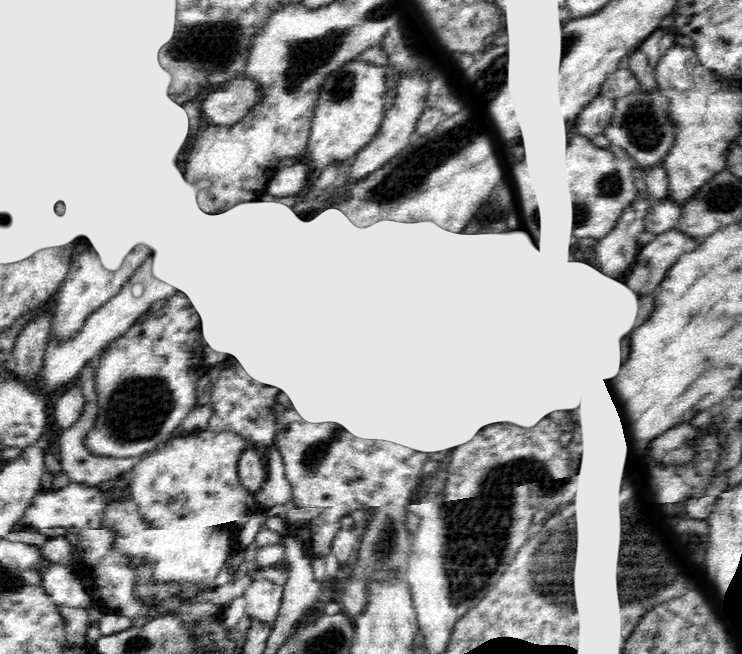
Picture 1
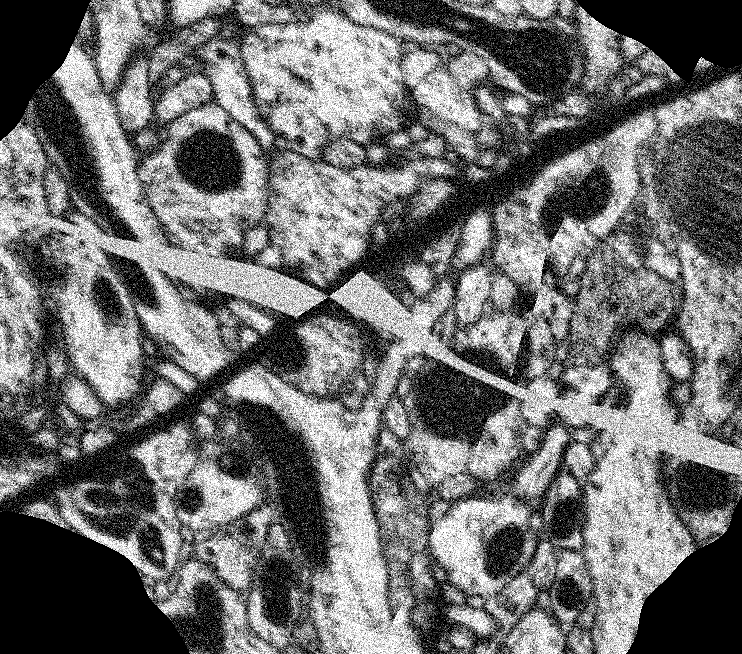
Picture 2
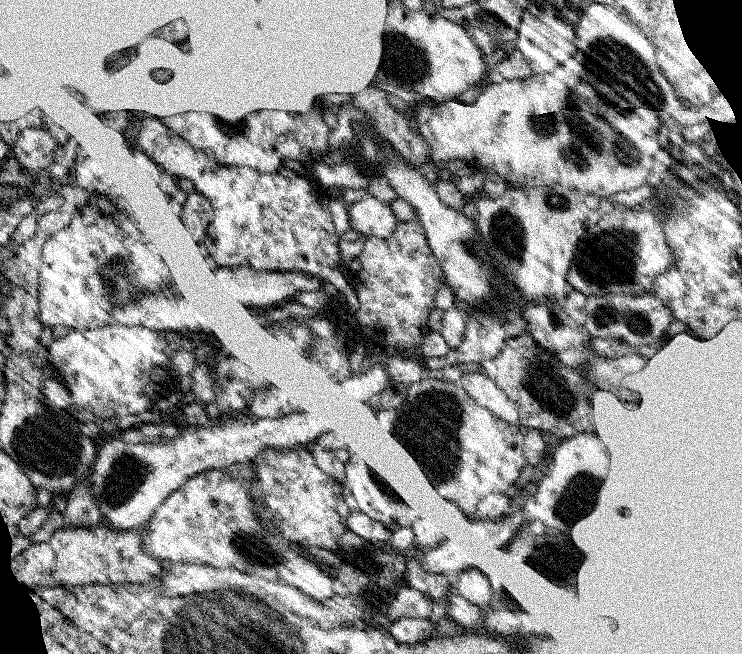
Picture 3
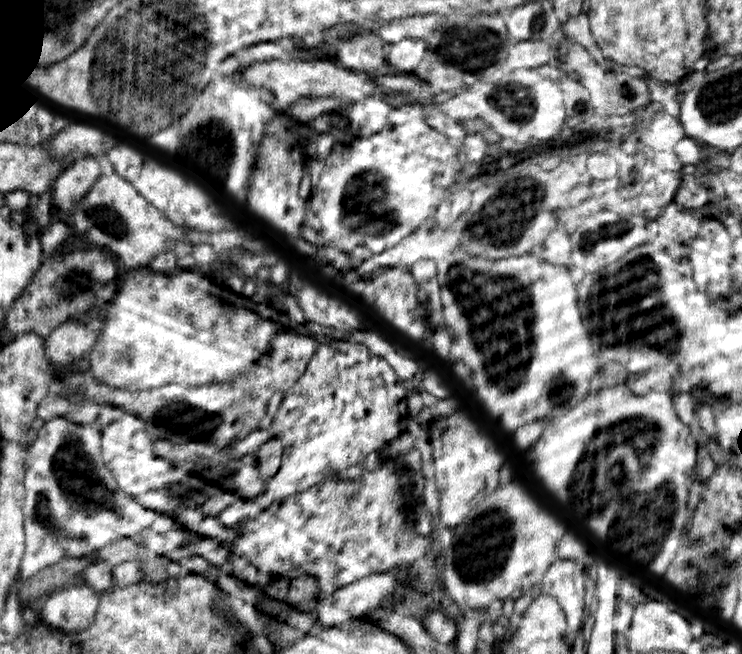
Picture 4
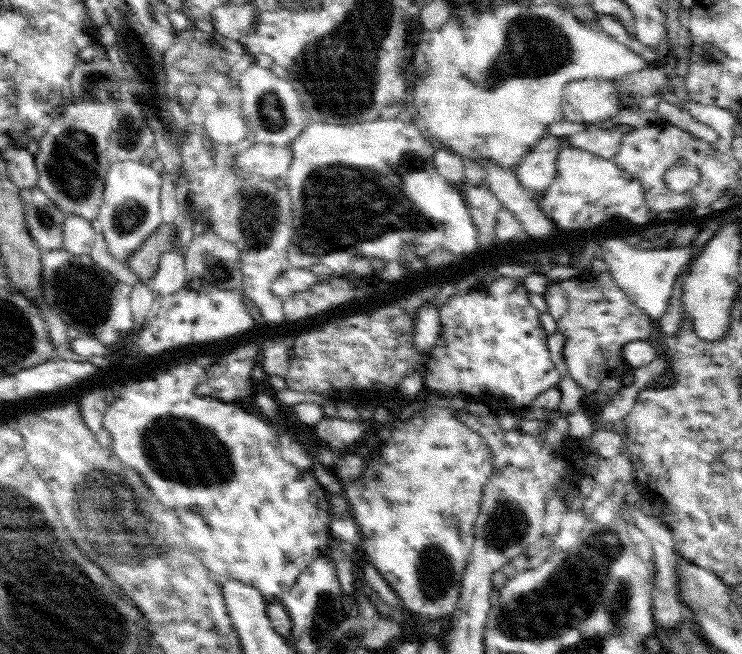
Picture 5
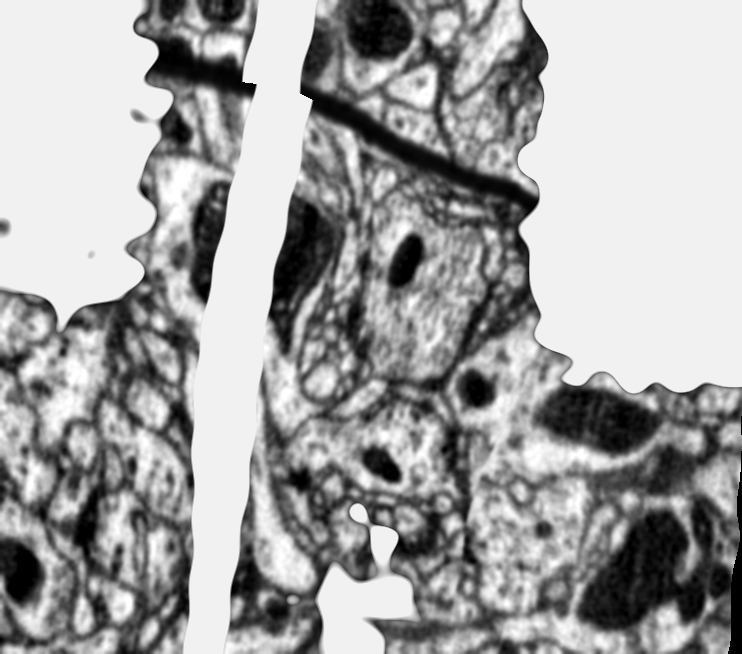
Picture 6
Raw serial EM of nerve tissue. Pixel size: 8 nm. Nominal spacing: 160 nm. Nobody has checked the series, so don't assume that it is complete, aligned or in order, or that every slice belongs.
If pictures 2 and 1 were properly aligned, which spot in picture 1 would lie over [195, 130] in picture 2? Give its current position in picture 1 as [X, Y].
[110, 434]

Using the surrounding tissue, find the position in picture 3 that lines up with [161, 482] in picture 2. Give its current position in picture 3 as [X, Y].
[554, 160]

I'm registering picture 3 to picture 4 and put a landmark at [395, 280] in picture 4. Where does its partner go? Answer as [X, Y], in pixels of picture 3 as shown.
[424, 357]

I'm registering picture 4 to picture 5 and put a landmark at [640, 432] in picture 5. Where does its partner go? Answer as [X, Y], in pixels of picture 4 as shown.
[218, 581]

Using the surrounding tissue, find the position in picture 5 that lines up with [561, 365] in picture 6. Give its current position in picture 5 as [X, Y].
[388, 498]

